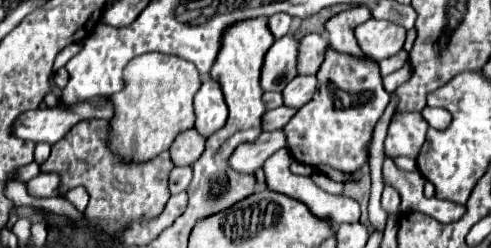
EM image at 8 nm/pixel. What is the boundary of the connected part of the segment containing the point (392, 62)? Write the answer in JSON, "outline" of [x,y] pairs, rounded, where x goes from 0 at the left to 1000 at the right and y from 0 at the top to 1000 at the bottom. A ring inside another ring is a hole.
{"outline":[[[819,198],[815,214],[807,214],[802,230],[794,230],[772,250],[774,286],[778,286],[778,302],[794,302],[794,294],[802,294],[802,286],[811,286],[823,254],[827,254],[827,238],[831,238],[831,214]]]}

